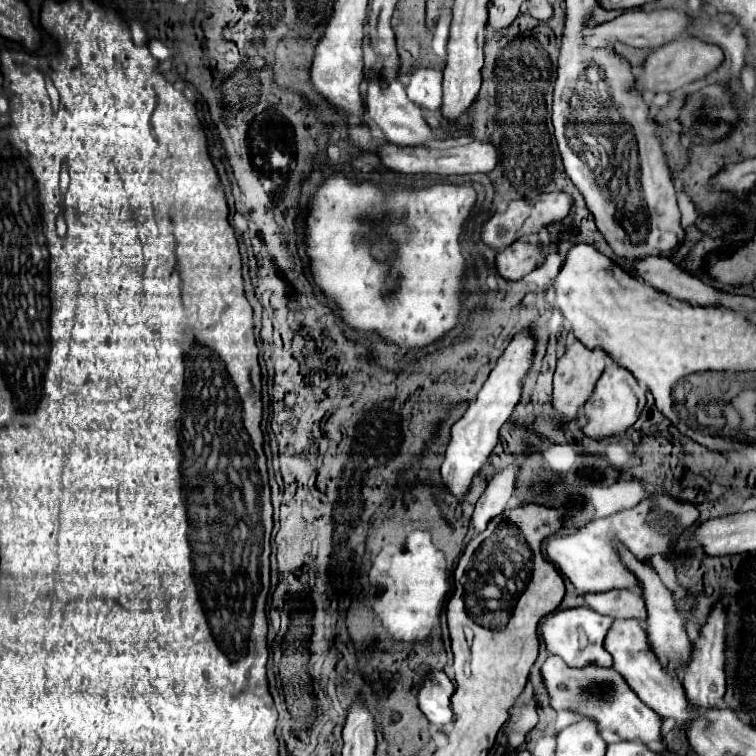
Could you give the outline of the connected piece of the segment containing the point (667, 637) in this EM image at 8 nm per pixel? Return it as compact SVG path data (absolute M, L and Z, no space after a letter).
M615 542L619 554L623 556L623 562L629 566L631 572L635 572L635 576L641 580L641 588L643 588L643 598L645 598L645 604L647 604L647 634L649 634L649 640L651 640L651 646L655 648L655 654L659 656L659 660L663 664L667 662L673 662L673 664L679 664L679 666L685 666L687 660L689 660L689 648L691 648L691 640L687 638L685 630L683 630L683 624L681 624L681 618L675 610L675 600L673 600L673 594L671 590L665 588L665 584L661 582L659 574L655 572L655 568L647 566L647 564L641 564L639 560L633 560L633 556L629 554L629 550L623 550L623 546L619 542Z

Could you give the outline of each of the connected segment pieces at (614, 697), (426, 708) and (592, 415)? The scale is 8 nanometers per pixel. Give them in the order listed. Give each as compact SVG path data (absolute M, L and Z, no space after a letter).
M549 656L543 664L543 680L555 710L569 708L593 718L601 728L621 734L625 740L641 740L643 744L661 742L661 716L645 706L615 668L567 668L559 656Z
M435 670L431 672L431 676L425 678L419 690L419 708L433 726L443 728L453 720L453 710L451 710L453 692L455 686L445 672Z
M611 364L603 370L591 398L583 406L583 414L587 418L583 432L595 440L601 440L611 434L623 434L639 418L643 408L645 408L645 392L639 388L635 376L627 368L619 364Z

